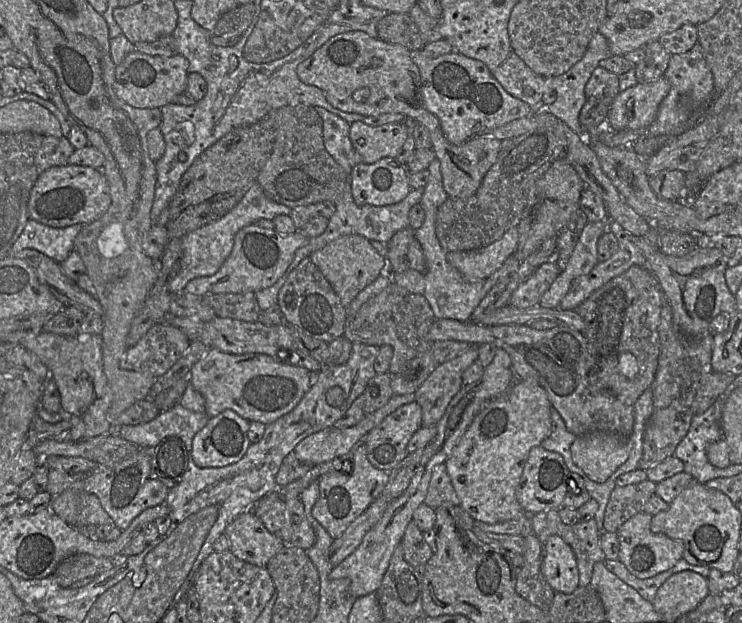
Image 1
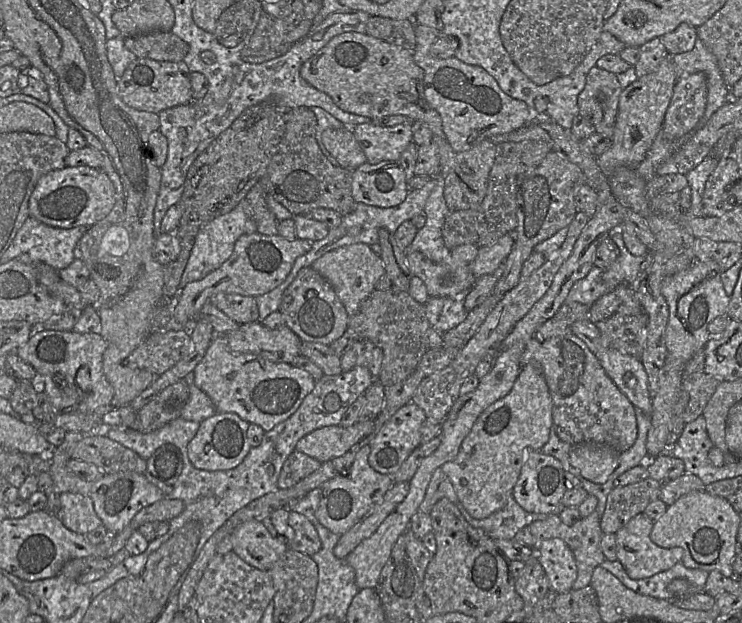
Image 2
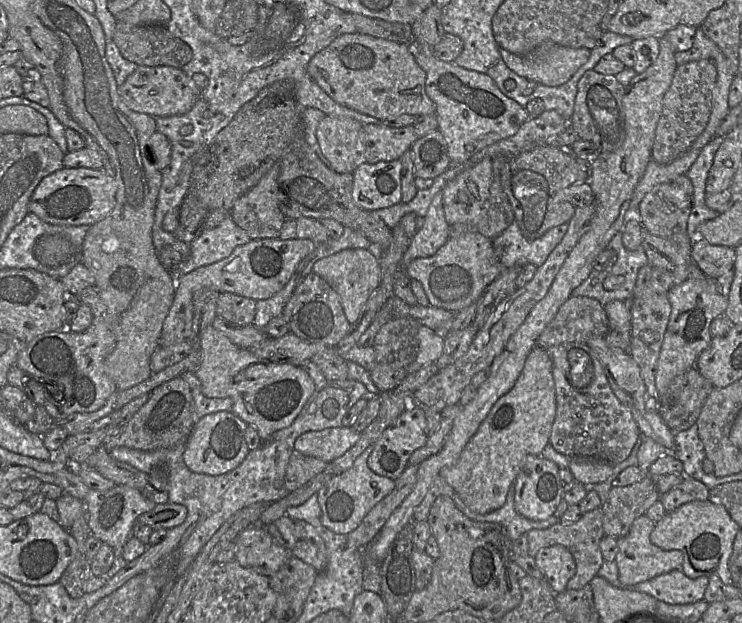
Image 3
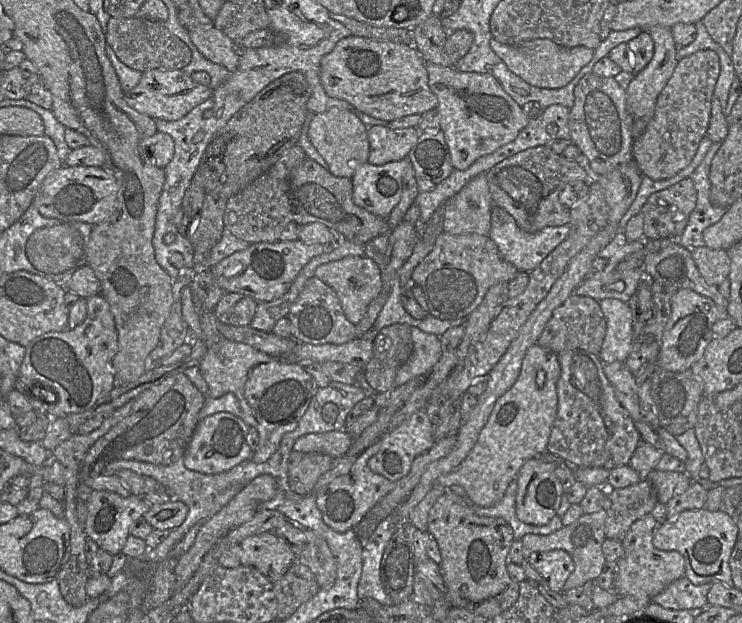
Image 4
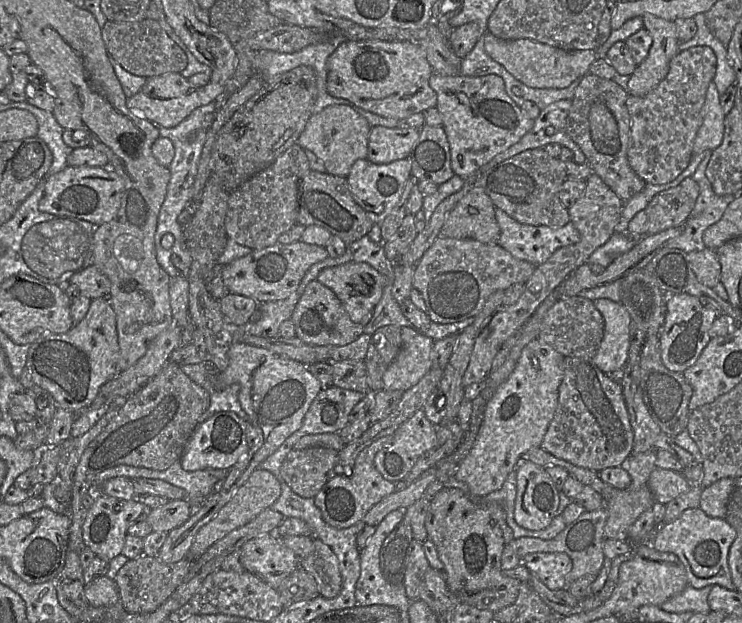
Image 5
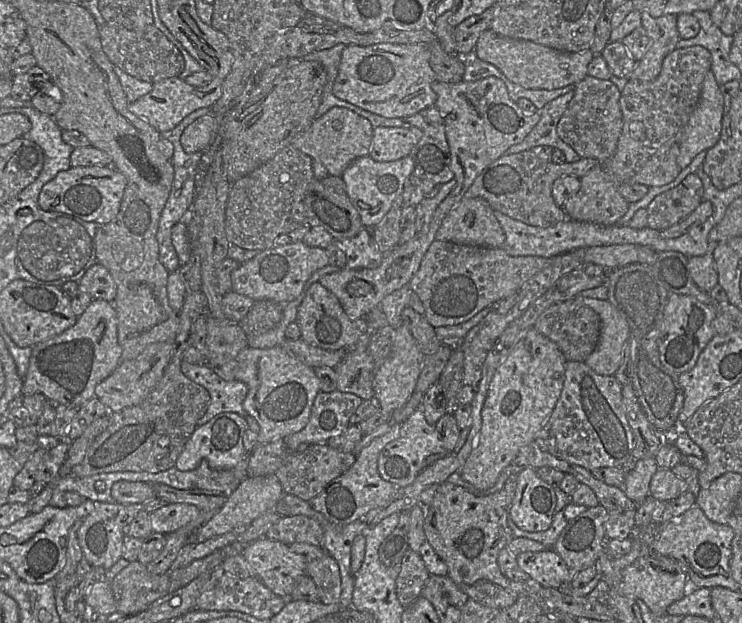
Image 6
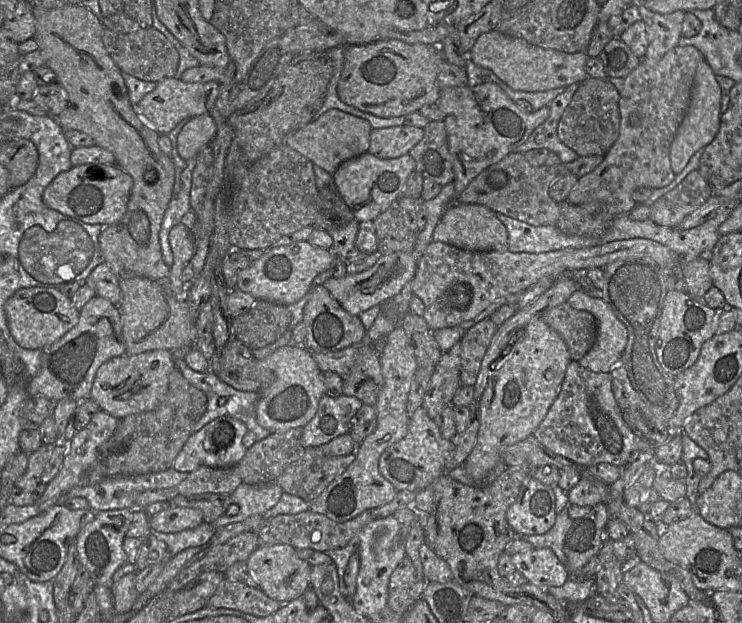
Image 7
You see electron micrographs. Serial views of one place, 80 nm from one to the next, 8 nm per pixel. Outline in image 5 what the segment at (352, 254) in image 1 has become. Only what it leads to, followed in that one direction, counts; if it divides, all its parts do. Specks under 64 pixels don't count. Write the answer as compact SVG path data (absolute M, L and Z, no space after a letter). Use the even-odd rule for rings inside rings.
M350 261L325 268L316 279L334 292L355 323L372 312L385 287L385 278L365 262Z

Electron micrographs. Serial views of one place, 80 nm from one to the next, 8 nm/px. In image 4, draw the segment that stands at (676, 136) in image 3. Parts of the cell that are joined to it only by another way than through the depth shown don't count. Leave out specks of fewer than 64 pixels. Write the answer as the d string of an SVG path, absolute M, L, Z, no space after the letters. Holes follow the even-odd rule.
M700 50L678 60L672 76L657 98L652 119L632 143L632 158L643 176L664 180L689 165L700 141L706 136L719 73L719 57L713 50Z

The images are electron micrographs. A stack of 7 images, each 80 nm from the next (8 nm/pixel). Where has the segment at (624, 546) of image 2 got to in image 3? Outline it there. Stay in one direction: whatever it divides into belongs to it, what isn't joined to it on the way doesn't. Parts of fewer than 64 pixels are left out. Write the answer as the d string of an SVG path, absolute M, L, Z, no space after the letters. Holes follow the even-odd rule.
M645 514L641 515L631 524L627 535L617 539L618 553L615 562L618 567L619 581L623 587L632 587L674 569L682 571L683 552L681 550L663 550L651 543L650 534L655 524Z

